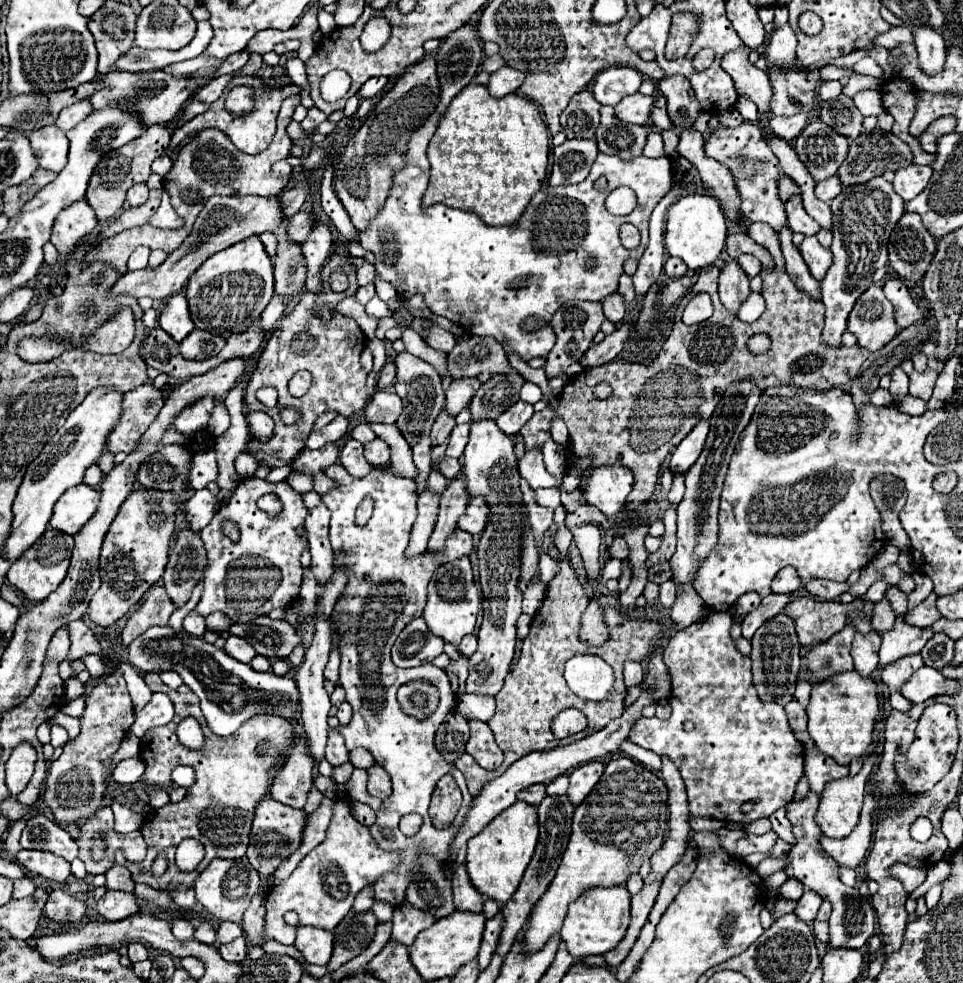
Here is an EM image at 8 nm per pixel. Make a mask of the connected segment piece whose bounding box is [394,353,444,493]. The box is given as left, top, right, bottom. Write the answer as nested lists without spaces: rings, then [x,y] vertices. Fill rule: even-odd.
[[[400,353],[394,357],[394,363],[398,367],[398,373],[396,373],[396,395],[402,399],[404,403],[404,411],[402,415],[398,417],[396,421],[396,427],[398,431],[402,433],[402,437],[408,441],[412,453],[414,453],[414,465],[418,467],[420,475],[416,479],[418,483],[418,493],[422,493],[426,489],[426,481],[428,481],[428,475],[432,471],[432,459],[430,459],[430,449],[432,449],[432,443],[430,443],[430,429],[438,417],[438,413],[444,409],[444,389],[440,385],[440,375],[436,373],[436,369],[410,355],[410,353]]]

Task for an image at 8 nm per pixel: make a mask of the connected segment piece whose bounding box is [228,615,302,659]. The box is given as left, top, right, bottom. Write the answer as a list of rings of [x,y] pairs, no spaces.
[[[266,615],[248,623],[236,623],[228,631],[246,639],[258,655],[268,659],[286,659],[302,643],[300,633],[290,623],[272,621]]]

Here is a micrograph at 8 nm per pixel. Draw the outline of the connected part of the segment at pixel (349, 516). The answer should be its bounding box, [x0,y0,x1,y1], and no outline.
[322,463,474,905]

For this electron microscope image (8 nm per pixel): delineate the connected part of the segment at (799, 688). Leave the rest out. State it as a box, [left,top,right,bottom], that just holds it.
[794,677,810,705]

